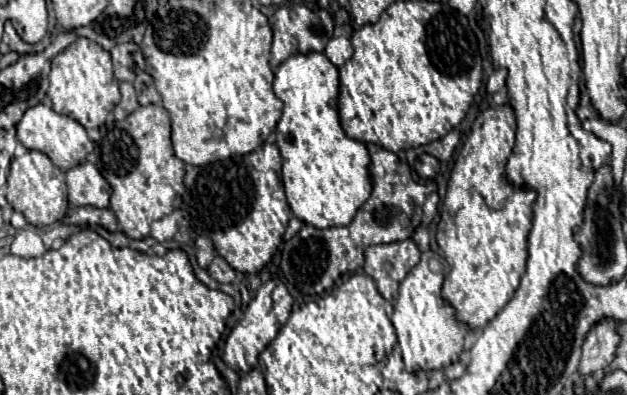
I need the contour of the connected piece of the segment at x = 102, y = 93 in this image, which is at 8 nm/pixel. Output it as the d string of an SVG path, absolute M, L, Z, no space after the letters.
M78 38L52 60L48 96L58 114L70 116L84 128L98 128L104 124L108 112L118 104L120 90L112 72L110 54L92 40Z

